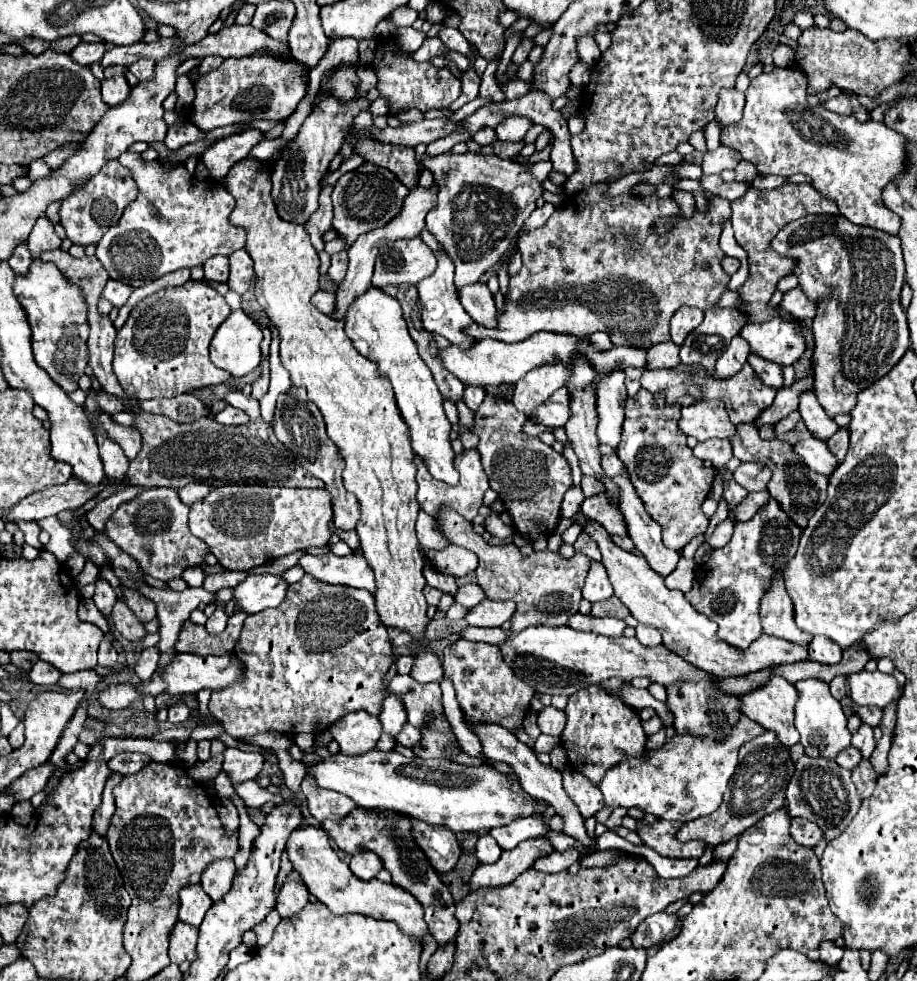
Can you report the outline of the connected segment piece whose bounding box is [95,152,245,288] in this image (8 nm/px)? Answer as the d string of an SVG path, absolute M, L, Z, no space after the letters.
M133 152L121 154L118 160L133 172L139 196L125 208L119 224L109 228L97 244L95 256L111 280L139 288L179 268L201 266L211 256L229 256L245 246L245 230L229 222L235 198L225 186L197 180L187 168L171 168L167 172L159 160L145 162Z

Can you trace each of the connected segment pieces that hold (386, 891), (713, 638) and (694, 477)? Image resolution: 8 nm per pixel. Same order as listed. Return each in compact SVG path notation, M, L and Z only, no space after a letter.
M305 826L291 832L287 840L287 854L293 864L293 868L301 874L307 890L323 902L333 914L365 914L379 920L393 920L403 932L407 932L411 938L423 940L427 932L427 924L423 920L423 908L409 892L403 888L397 888L395 884L385 884L377 878L373 880L361 880L357 878L349 866L339 860L335 850L329 844L329 836L317 828L317 826Z
M589 520L583 526L585 532L599 544L601 554L603 554L603 566L607 568L609 580L615 588L615 596L629 608L629 612L643 624L655 626L663 634L663 644L669 648L679 648L679 656L683 656L689 664L695 664L697 668L717 676L719 680L729 678L729 676L745 676L749 672L759 672L763 668L775 668L781 664L795 664L809 660L809 648L793 644L789 640L777 638L777 636L759 636L749 648L739 650L735 646L729 646L723 642L717 634L717 624L707 620L703 614L695 612L695 608L685 600L681 590L671 590L665 586L663 578L651 570L647 560L643 556L629 554L621 548L617 548L607 530L601 528L601 524Z
M641 388L633 398L627 398L625 404L625 422L619 442L619 460L627 466L631 484L635 486L637 496L643 500L647 514L661 526L663 544L671 550L681 550L689 540L697 534L703 534L709 526L709 518L701 512L701 502L707 498L711 482L715 478L715 470L707 470L703 460L695 458L691 448L687 448L687 436L679 430L677 422L681 416L679 404L665 404L665 400L657 394Z

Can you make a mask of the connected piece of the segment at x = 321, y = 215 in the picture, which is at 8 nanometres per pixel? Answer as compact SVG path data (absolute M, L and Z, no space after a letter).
M323 186L319 194L319 208L311 214L311 218L305 222L305 232L311 236L311 242L317 252L323 250L323 232L331 228L333 220L333 206L331 206L331 192L333 186Z

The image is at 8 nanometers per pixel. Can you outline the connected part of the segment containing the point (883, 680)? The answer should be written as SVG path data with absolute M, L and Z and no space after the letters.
M861 670L857 674L851 674L847 680L849 680L851 700L857 704L863 706L875 704L879 708L885 708L901 698L901 686L891 674L883 674L879 670L875 672Z

